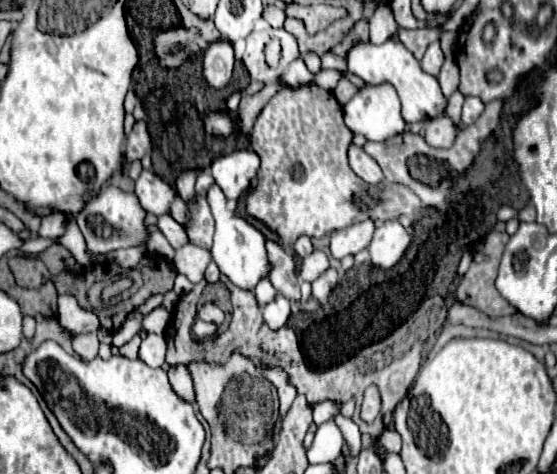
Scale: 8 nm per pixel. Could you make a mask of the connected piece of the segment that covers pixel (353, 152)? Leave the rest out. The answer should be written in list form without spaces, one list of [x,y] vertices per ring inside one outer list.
[[[355,145],[349,147],[349,165],[367,183],[379,183],[383,179],[383,173],[375,159],[371,159],[363,149],[357,149]]]

